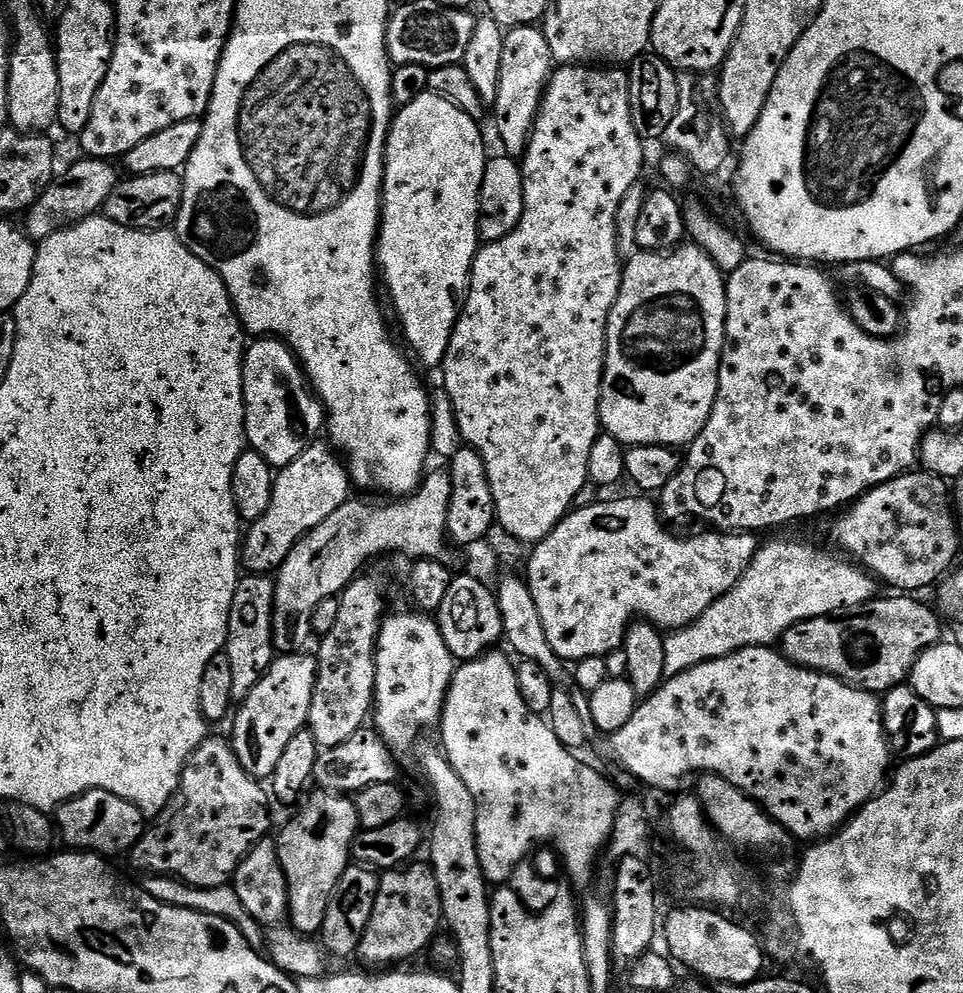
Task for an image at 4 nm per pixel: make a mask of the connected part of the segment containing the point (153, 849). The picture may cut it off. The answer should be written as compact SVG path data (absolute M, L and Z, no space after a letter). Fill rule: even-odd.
M209 735L198 747L190 754L190 758L184 767L184 773L180 779L180 788L174 794L172 801L167 804L160 815L155 817L145 827L142 838L132 847L130 859L136 868L141 868L141 873L155 874L158 876L172 876L175 880L181 880L184 884L190 886L198 886L199 888L213 888L214 886L222 886L229 883L235 877L238 866L242 862L242 858L246 858L246 854L259 840L265 839L269 835L268 827L272 824L272 816L268 813L268 800L270 804L270 796L266 791L265 785L261 781L253 780L252 777L246 774L246 770L242 770L242 766L238 762L238 758L234 754L231 743L227 739L224 740L220 736Z

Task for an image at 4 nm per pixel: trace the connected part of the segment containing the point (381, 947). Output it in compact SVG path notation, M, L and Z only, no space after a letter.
M409 863L407 866L389 868L380 876L378 898L374 902L374 914L370 914L370 922L362 934L362 942L358 946L356 956L364 964L369 964L369 969L384 970L389 966L396 966L399 960L408 960L420 951L427 949L432 941L437 939L439 928L442 928L442 902L436 876L432 873L427 863Z

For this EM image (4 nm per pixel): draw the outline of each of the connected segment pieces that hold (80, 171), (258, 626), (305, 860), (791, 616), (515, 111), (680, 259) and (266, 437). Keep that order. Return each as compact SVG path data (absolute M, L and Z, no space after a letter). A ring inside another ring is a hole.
M80 158L77 164L70 165L65 170L64 177L62 172L59 178L53 179L51 186L40 195L36 205L28 209L28 237L34 242L39 242L58 234L58 230L66 230L89 216L97 215L118 183L116 166L115 163L95 158Z
M244 574L236 583L234 602L230 602L230 622L228 623L228 641L224 643L223 655L230 662L230 671L234 686L230 689L233 705L243 704L244 699L262 682L268 667L274 659L272 646L272 615L274 614L274 596L276 585L268 574Z
M323 790L313 791L299 808L300 813L278 835L280 865L288 883L287 919L294 930L315 937L322 922L326 922L330 894L334 886L338 886L338 878L342 878L350 866L352 843L360 828L360 816L356 812L355 799Z
M800 540L761 543L746 574L725 596L692 624L664 636L665 677L677 676L702 662L729 656L743 648L775 645L784 631L798 622L829 616L873 599L873 577L851 559L836 556L819 552L814 545Z
M527 24L521 28L509 28L504 33L502 46L502 74L498 74L498 94L490 105L490 116L496 119L496 136L505 153L513 158L523 157L528 148L528 139L532 137L532 128L536 124L536 116L540 113L540 99L548 86L548 80L554 71L554 61L550 42L546 42L543 31L539 27Z
M685 242L667 252L641 252L627 257L620 277L620 293L608 314L608 349L604 352L604 377L600 387L600 423L605 433L609 432L618 443L611 444L605 438L597 439L594 446L590 446L590 462L588 463L588 479L597 489L612 488L619 480L625 479L624 453L625 446L662 446L663 448L683 449L693 444L702 434L706 422L712 413L712 407L718 394L720 381L720 355L724 352L724 327L726 326L726 283L725 273L719 266L700 249L697 244Z
M256 338L247 345L244 354L244 434L246 444L251 451L262 454L273 469L284 468L302 450L306 450L316 436L325 431L326 413L319 396L316 395L309 379L304 375L300 361L292 349L280 338Z

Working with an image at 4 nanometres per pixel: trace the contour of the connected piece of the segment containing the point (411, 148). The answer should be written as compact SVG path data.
M427 91L393 115L384 147L384 190L375 265L382 277L383 291L384 288L388 291L388 300L396 311L400 332L408 343L407 351L428 368L439 369L444 363L450 338L468 296L472 263L482 244L480 191L490 152L484 149L480 127L477 120L454 106L454 102Z

